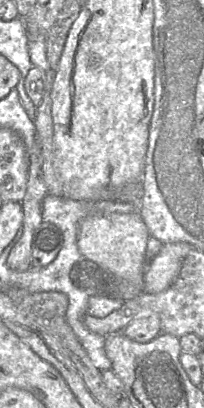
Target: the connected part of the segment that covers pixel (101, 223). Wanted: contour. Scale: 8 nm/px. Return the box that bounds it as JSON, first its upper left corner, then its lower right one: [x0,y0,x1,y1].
[77,212,150,288]

